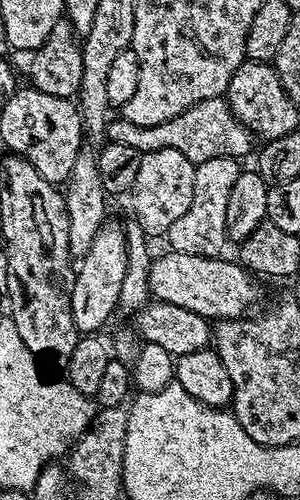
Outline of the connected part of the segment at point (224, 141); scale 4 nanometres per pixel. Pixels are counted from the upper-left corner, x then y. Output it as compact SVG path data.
M220 106L215 112L215 125L211 128L211 120L203 113L203 110L182 112L178 120L171 120L168 124L153 126L152 128L140 128L133 126L133 122L122 118L115 118L107 125L106 139L112 144L124 144L133 146L140 152L151 152L155 148L176 148L185 154L195 165L199 165L211 158L225 158L231 156L242 158L251 152L253 137L249 129L235 126L231 129L232 121L226 107Z

